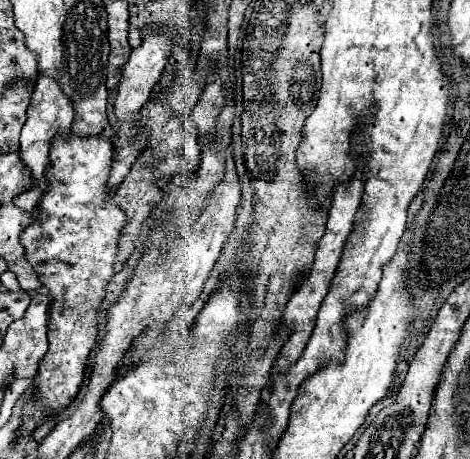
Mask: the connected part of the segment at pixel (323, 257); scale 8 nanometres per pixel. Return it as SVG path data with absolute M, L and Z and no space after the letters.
M356 172L354 180L350 184L344 184L344 186L338 186L334 190L334 196L332 196L332 206L330 206L330 216L328 216L328 222L326 222L326 232L324 236L320 238L318 242L318 248L316 248L316 260L314 260L314 266L312 266L312 272L298 284L296 292L292 294L290 302L286 304L286 312L284 312L284 324L292 326L294 332L292 336L286 340L286 344L282 346L278 358L276 358L276 366L274 370L276 372L282 372L284 368L288 368L290 364L294 364L298 360L298 356L302 354L304 346L306 346L306 340L310 338L312 330L314 330L314 324L316 324L316 314L320 310L320 304L324 300L324 296L328 294L328 288L330 288L330 282L336 274L336 268L338 268L338 262L340 262L340 254L344 250L344 244L346 244L346 238L348 234L352 232L352 222L354 222L354 216L358 212L358 206L360 206L360 198L362 198L362 180L360 180L360 172Z

